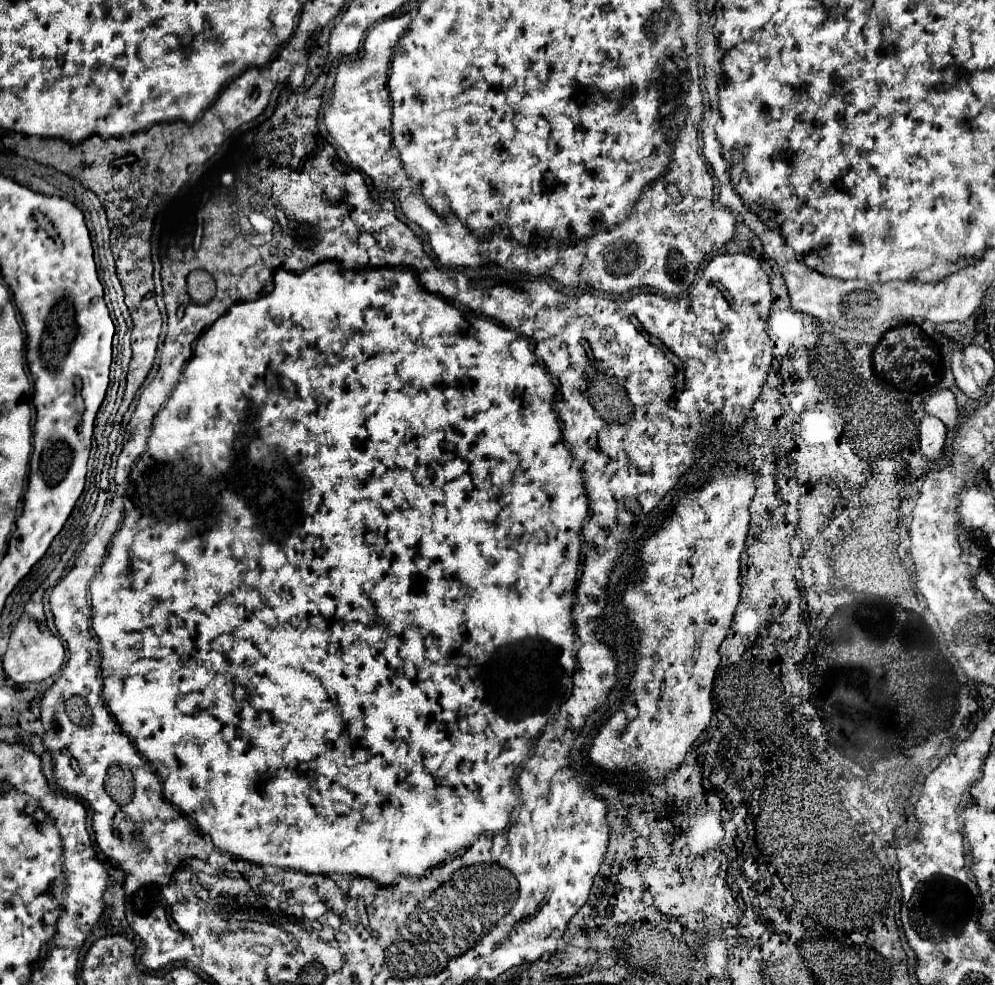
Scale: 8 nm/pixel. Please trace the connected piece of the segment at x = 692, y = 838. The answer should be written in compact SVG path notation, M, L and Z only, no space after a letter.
M698 810L688 818L688 850L696 856L704 856L720 844L724 838L724 828L720 814L716 810Z

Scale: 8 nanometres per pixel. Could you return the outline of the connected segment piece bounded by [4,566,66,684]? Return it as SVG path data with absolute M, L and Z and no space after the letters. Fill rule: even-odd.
M56 566L47 579L32 594L30 602L24 608L22 618L18 620L16 628L12 630L8 650L4 654L4 672L16 682L16 684L26 684L26 682L40 682L50 676L54 676L62 662L64 662L64 646L62 642L50 632L46 626L46 616L44 616L44 604L42 603L44 594L48 588L54 587L65 575L65 567Z

